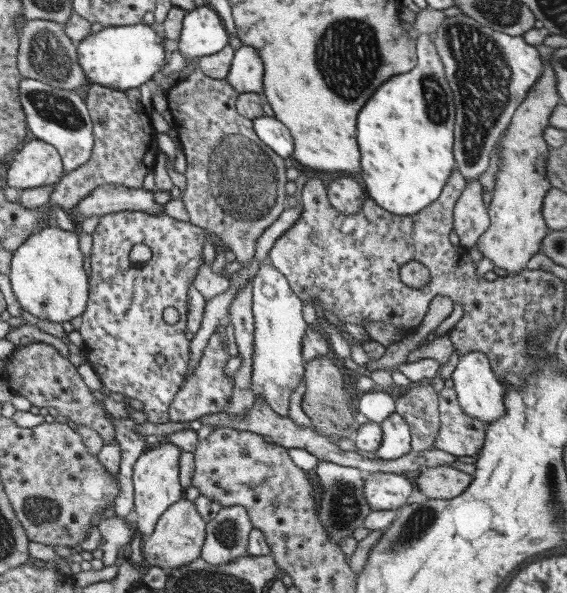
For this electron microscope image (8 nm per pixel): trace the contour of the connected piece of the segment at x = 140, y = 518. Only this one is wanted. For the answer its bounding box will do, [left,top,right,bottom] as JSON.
[132,443,184,538]

